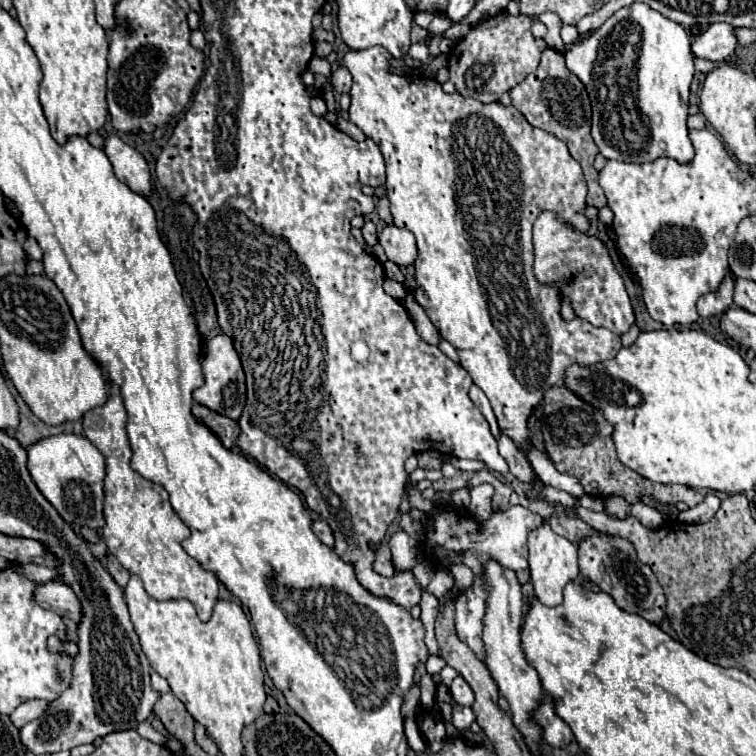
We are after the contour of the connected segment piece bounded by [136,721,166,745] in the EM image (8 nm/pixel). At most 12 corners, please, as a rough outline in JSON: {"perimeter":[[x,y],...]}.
{"perimeter":[[149,721],[140,723],[136,730],[142,737],[159,745],[166,737]]}

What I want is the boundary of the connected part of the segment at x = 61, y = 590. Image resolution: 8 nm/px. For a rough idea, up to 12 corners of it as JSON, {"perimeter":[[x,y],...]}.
{"perimeter":[[58,581],[36,585],[34,601],[48,611],[82,617],[76,593]]}

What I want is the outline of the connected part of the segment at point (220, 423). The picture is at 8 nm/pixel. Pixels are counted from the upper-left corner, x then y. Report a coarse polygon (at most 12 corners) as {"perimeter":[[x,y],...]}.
{"perimeter":[[194,403],[192,415],[226,449],[240,435],[236,421]]}

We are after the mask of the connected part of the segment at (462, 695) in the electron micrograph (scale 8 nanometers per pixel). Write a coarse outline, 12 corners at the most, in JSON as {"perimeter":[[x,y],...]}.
{"perimeter":[[460,675],[450,685],[458,705],[470,707],[474,693]]}

